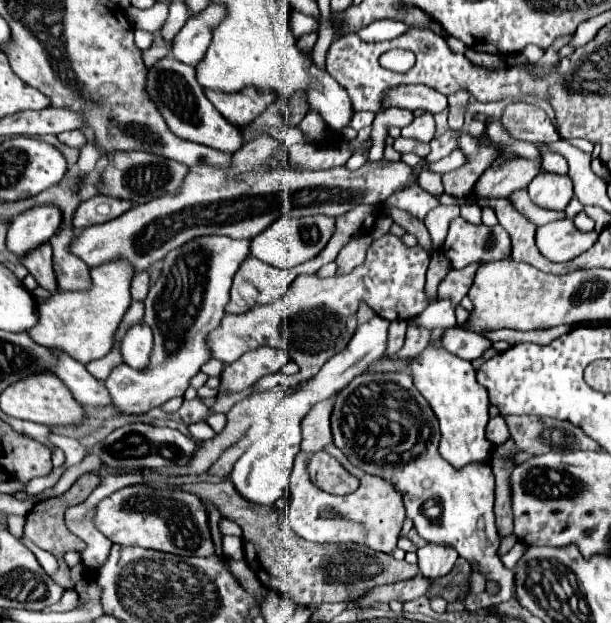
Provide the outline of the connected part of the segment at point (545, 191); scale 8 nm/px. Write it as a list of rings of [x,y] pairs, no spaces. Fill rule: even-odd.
[[[540,173],[530,183],[530,199],[542,209],[564,211],[572,197],[572,181],[568,175]]]

